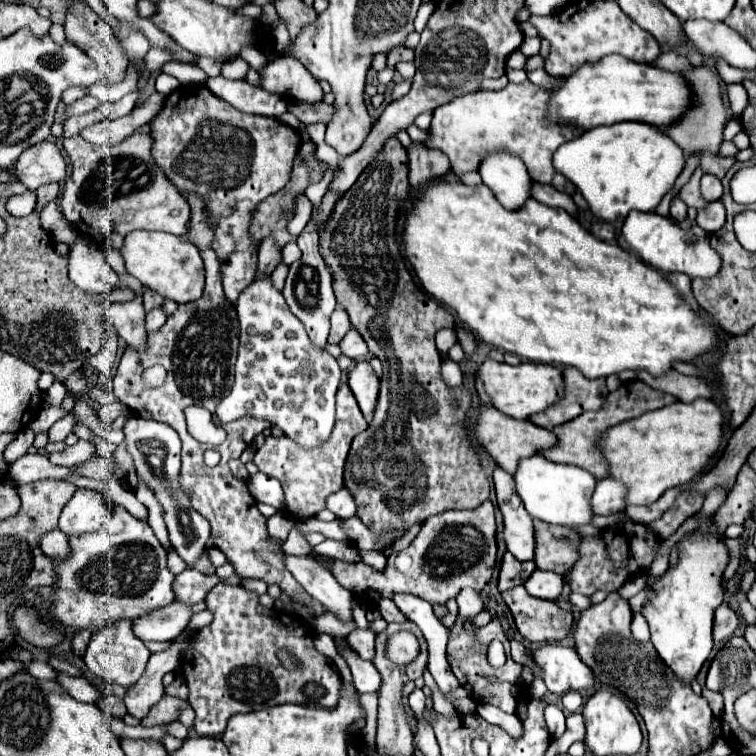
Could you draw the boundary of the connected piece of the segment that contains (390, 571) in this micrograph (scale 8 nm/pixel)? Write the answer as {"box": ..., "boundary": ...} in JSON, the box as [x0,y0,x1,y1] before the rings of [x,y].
{"box":[329,500,495,606],"boundary":[[[485,500],[473,510],[447,510],[427,518],[409,548],[389,554],[383,572],[377,572],[363,562],[357,564],[343,560],[331,560],[329,572],[343,588],[353,594],[359,592],[359,602],[365,606],[377,606],[381,598],[393,600],[395,594],[413,594],[433,606],[445,606],[451,598],[457,598],[463,588],[481,592],[493,574],[495,558],[495,508]]]}

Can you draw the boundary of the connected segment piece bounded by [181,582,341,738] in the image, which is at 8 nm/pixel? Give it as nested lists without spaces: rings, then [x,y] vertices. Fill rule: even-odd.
[[[219,582],[205,598],[207,608],[213,612],[213,622],[199,630],[183,660],[183,676],[189,686],[189,704],[195,710],[195,732],[199,736],[213,736],[219,738],[225,728],[227,720],[235,714],[243,712],[255,712],[255,710],[265,710],[267,706],[279,706],[279,704],[299,704],[299,706],[309,706],[309,708],[335,708],[337,698],[339,698],[339,686],[341,678],[337,668],[333,668],[333,660],[319,654],[313,646],[313,628],[299,618],[297,614],[291,612],[275,612],[259,602],[259,594],[245,590],[243,586],[231,586],[225,582]],[[277,650],[289,650],[297,658],[297,668],[285,668],[281,660],[277,658]]]

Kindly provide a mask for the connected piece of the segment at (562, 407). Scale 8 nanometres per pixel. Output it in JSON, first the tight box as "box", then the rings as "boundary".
{"box":[529,370,609,430],"boundary":[[[563,370],[563,382],[565,382],[565,394],[563,398],[549,406],[547,410],[533,414],[529,420],[537,426],[543,426],[547,430],[565,424],[579,414],[587,410],[599,410],[603,404],[603,396],[609,394],[605,386],[605,378],[589,380],[583,374],[577,374],[577,370]]]}

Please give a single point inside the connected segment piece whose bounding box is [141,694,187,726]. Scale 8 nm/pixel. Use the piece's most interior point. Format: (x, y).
(167, 710)

